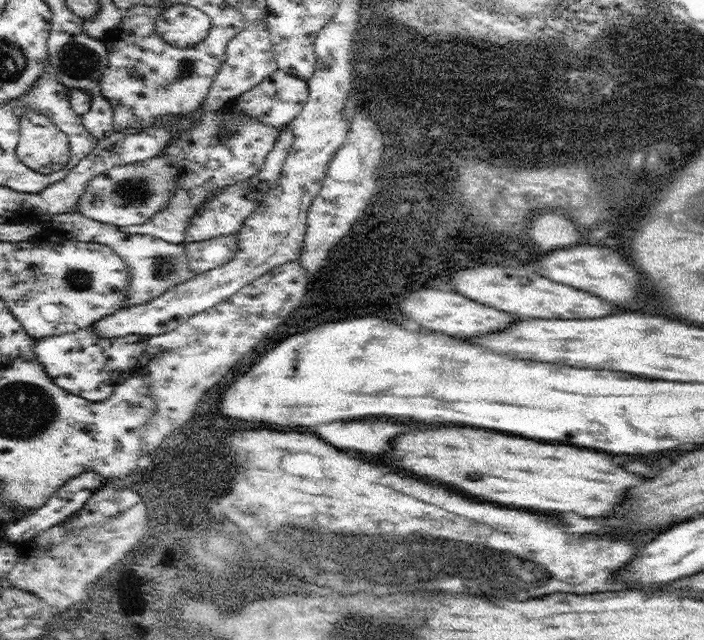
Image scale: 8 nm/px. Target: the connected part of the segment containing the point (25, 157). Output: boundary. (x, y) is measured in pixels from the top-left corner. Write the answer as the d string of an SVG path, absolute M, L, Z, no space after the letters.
M37 110L19 116L17 158L39 174L63 170L69 160L69 140L47 116Z

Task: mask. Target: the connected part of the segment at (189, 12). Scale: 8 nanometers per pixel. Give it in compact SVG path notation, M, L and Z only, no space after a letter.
M177 4L161 10L155 20L155 32L167 42L167 46L189 48L207 38L211 30L211 18L195 6Z

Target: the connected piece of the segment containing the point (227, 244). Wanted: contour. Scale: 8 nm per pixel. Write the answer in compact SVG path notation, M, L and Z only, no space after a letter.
M239 232L229 234L229 236L219 236L213 240L205 240L205 242L187 242L185 250L187 250L187 258L189 258L189 268L193 272L209 272L213 268L219 268L227 262L233 260L235 252L239 250L239 240L237 240Z

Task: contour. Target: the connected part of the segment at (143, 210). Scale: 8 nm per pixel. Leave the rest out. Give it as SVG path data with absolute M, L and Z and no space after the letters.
M165 154L153 156L149 160L139 160L123 166L113 166L107 172L101 172L93 176L83 194L77 200L77 212L97 220L101 224L111 226L139 226L157 212L165 210L165 204L169 204L169 198L175 194L175 182L181 174L179 164L171 164L171 160Z

